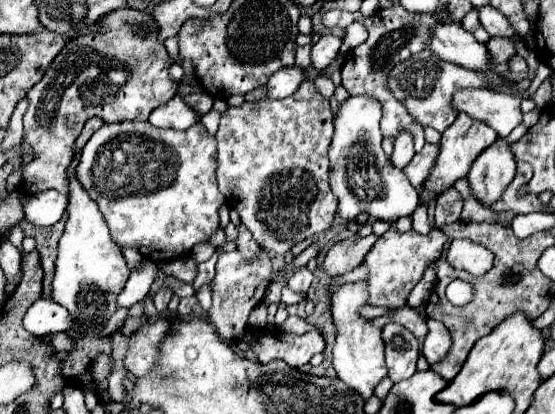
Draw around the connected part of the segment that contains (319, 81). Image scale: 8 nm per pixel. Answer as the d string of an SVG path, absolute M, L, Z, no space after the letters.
M319 75L319 77L315 77L313 83L315 83L317 91L319 91L325 99L329 99L329 97L333 95L333 91L335 91L335 85L333 85L333 81L331 81L327 75Z

